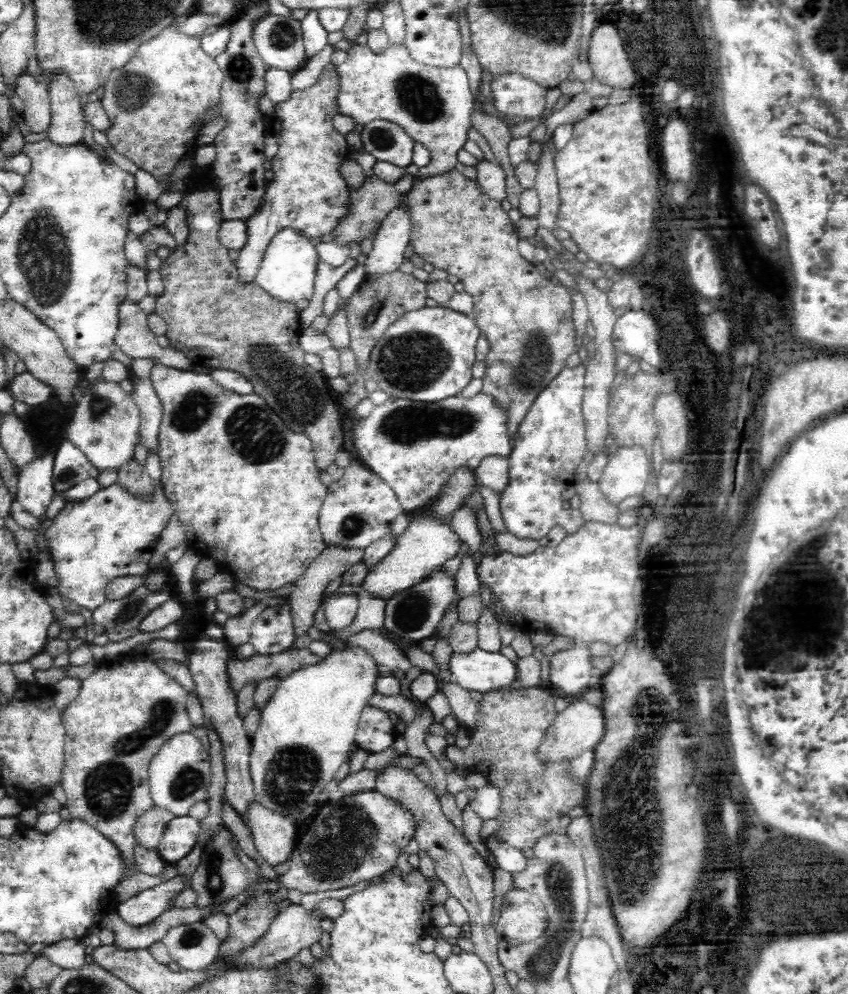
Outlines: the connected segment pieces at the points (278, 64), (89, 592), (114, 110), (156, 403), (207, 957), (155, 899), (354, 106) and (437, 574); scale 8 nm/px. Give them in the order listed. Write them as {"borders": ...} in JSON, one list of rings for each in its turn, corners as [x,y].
{"borders":[[[[268,14],[253,25],[252,40],[268,67],[300,70],[308,62],[301,21]]],[[[115,481],[108,487],[100,486],[99,489],[92,493],[88,498],[84,497],[79,501],[68,501],[51,520],[51,524],[47,528],[45,536],[47,538],[47,550],[49,550],[51,561],[54,565],[55,578],[57,577],[58,580],[58,582],[56,582],[58,594],[60,594],[61,598],[65,598],[65,600],[69,600],[70,602],[77,604],[80,608],[93,611],[106,603],[106,586],[108,586],[114,578],[120,578],[121,575],[128,574],[139,575],[140,578],[144,579],[145,575],[150,573],[152,570],[148,562],[150,562],[150,558],[152,558],[152,554],[154,554],[154,550],[156,550],[156,544],[158,544],[160,534],[162,534],[162,530],[166,528],[166,524],[168,524],[168,521],[172,518],[172,514],[174,514],[174,511],[172,511],[172,505],[168,504],[165,491],[162,491],[162,487],[160,487],[158,483],[153,483],[153,489],[149,499],[138,499],[138,497],[132,497],[132,493],[124,491],[124,489],[120,487],[120,483]]],[[[177,23],[164,28],[154,38],[143,42],[135,55],[123,66],[108,75],[103,84],[104,94],[99,98],[110,121],[106,139],[114,151],[134,162],[139,170],[152,174],[156,181],[168,179],[184,155],[185,146],[194,141],[199,132],[200,116],[218,106],[223,84],[223,72],[216,61],[200,46],[200,36],[186,36],[177,29]]],[[[150,375],[148,378],[131,379],[133,392],[132,400],[140,410],[141,425],[139,435],[148,451],[156,451],[159,447],[159,426],[162,419],[162,403],[152,386]]],[[[202,921],[170,928],[162,942],[165,944],[171,960],[177,962],[184,971],[204,970],[204,968],[207,968],[216,960],[221,945],[214,932]]],[[[176,875],[168,881],[158,884],[158,886],[154,886],[154,888],[142,890],[128,900],[117,902],[113,909],[128,925],[142,926],[144,923],[158,918],[168,909],[170,898],[177,897],[188,888],[190,887],[184,883],[184,877]]],[[[389,44],[382,54],[374,54],[370,47],[353,45],[347,50],[347,58],[335,66],[339,76],[339,94],[336,102],[339,104],[339,114],[350,116],[357,124],[368,125],[371,120],[388,120],[402,127],[417,143],[424,144],[430,151],[431,161],[417,170],[415,180],[436,176],[455,169],[457,154],[468,141],[467,132],[472,127],[471,110],[475,107],[473,92],[465,70],[460,64],[454,68],[438,68],[436,66],[420,65],[414,60],[403,44]]],[[[444,565],[438,567],[434,573],[420,584],[415,584],[405,591],[398,591],[386,601],[384,609],[384,628],[400,639],[410,642],[419,642],[435,635],[445,611],[456,598],[454,577],[444,572]]]]}

